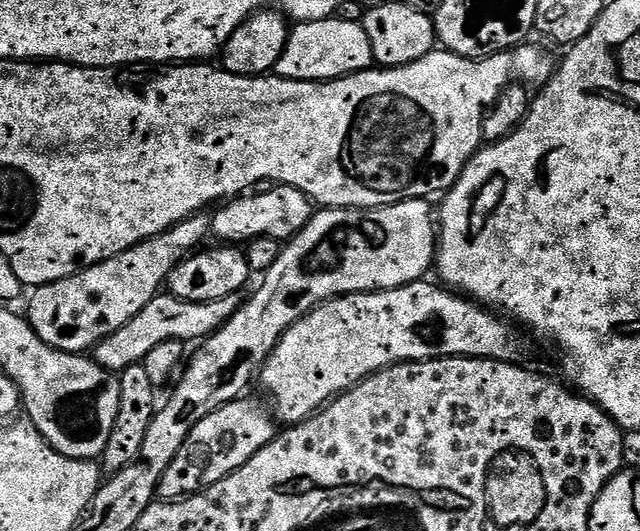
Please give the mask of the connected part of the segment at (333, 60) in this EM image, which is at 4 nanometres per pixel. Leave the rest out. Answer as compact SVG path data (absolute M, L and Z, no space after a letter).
M333 16L293 25L286 48L276 62L274 74L277 78L289 78L295 82L333 82L335 78L360 74L373 69L373 66L370 36L366 36L363 25Z

